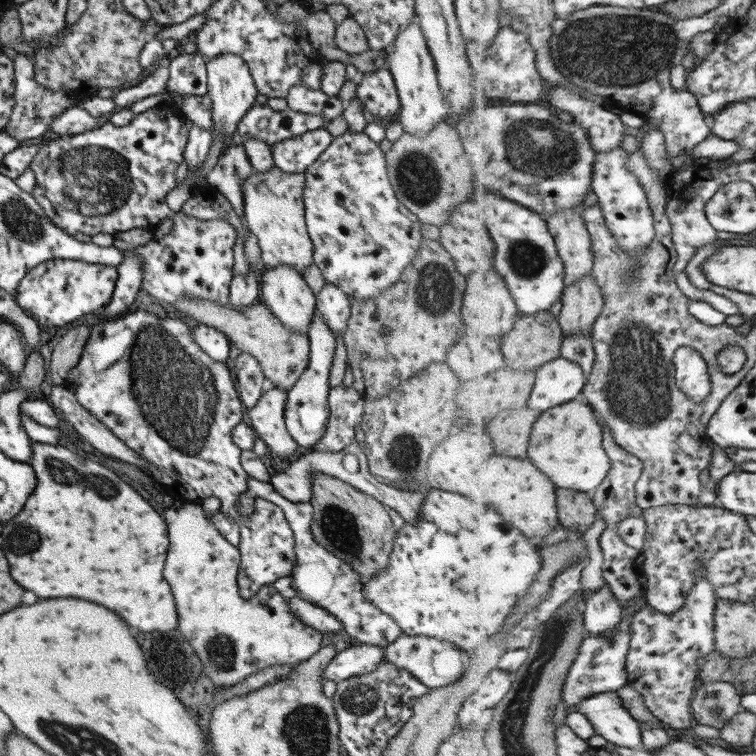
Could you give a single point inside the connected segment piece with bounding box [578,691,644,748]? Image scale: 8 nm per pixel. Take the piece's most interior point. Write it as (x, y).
(611, 719)

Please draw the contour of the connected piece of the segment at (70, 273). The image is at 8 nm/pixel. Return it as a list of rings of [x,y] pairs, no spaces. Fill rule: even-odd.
[[[51,259],[37,264],[21,278],[15,302],[32,314],[38,326],[64,326],[107,305],[116,282],[116,267],[89,264],[80,260]]]

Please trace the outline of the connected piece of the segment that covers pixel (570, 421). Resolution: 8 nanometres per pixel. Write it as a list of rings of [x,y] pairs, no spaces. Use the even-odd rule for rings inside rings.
[[[575,399],[543,412],[539,418],[539,424],[535,424],[535,436],[531,436],[529,458],[543,474],[551,478],[551,482],[557,488],[571,488],[571,490],[592,494],[603,484],[603,480],[607,478],[607,474],[612,469],[611,457],[607,454],[603,444],[604,427],[599,423],[596,413],[590,404]]]

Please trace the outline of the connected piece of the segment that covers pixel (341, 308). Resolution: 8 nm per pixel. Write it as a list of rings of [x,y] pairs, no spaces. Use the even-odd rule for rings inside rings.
[[[326,283],[321,291],[314,296],[317,312],[321,314],[323,322],[329,326],[334,338],[339,338],[345,332],[345,322],[349,318],[350,300],[338,287]]]

